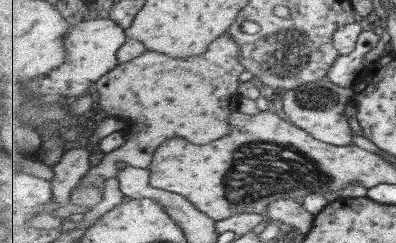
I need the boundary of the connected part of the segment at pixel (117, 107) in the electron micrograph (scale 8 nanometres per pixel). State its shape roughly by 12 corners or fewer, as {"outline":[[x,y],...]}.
{"outline":[[222,36],[206,56],[146,52],[95,84],[108,115],[138,124],[82,187],[149,169],[182,136],[233,131],[246,70]]}

